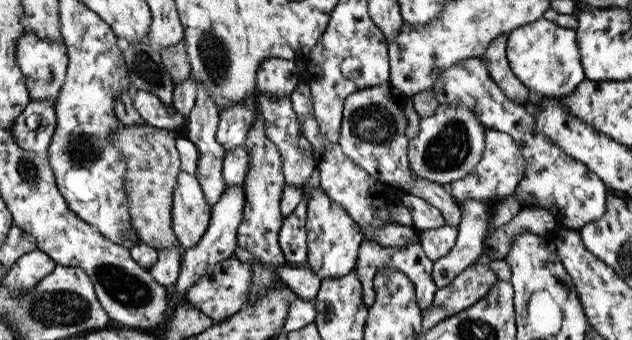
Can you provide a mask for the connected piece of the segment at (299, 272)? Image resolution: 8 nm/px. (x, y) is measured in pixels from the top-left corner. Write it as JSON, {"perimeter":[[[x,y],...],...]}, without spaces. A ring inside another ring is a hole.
{"perimeter":[[[308,265],[299,267],[275,267],[274,272],[300,299],[310,301],[315,299],[321,286],[321,279]]]}

